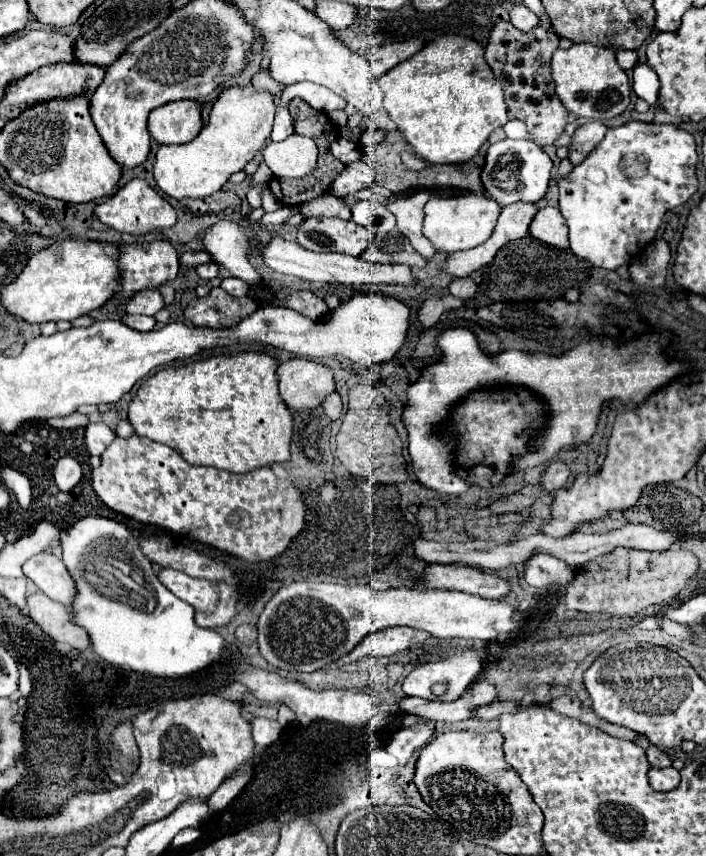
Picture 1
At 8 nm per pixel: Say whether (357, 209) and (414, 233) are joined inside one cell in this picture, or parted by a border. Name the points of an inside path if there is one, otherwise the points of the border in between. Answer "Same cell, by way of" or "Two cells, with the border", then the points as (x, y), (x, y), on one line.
Two cells, with the border (385, 202), (385, 205), (388, 207), (388, 210), (395, 216), (397, 222), (396, 228)

